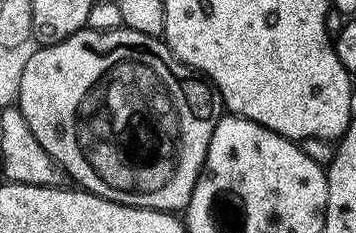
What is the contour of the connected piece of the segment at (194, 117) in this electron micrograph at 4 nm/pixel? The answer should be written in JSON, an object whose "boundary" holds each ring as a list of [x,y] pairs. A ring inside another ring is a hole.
{"boundary":[[[86,28],[77,31],[56,46],[39,46],[36,54],[28,53],[27,63],[21,75],[17,109],[25,116],[33,136],[49,152],[49,156],[59,165],[60,171],[72,178],[76,187],[88,190],[110,202],[120,202],[122,206],[140,206],[146,210],[166,210],[179,212],[186,207],[193,188],[203,172],[203,161],[213,136],[215,123],[221,117],[221,102],[217,91],[208,79],[200,76],[190,66],[185,65],[176,54],[167,47],[166,41],[145,36],[126,28],[97,32]]]}

